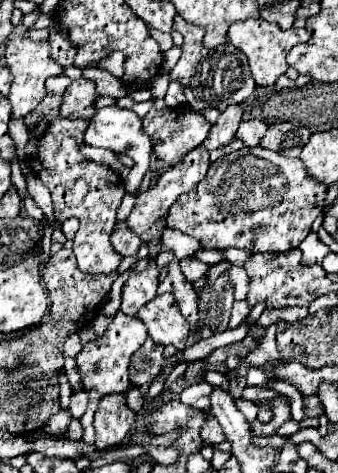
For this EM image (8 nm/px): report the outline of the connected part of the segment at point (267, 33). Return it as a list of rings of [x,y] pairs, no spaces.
[[[262,18],[250,20],[250,22],[234,22],[234,26],[230,26],[230,30],[228,30],[230,44],[236,46],[238,50],[242,50],[250,58],[250,70],[252,70],[254,80],[256,80],[258,86],[272,86],[282,74],[286,74],[286,70],[288,70],[286,54],[296,44],[308,42],[310,36],[312,36],[312,32],[306,30],[306,28],[282,30],[278,24],[266,22]]]

